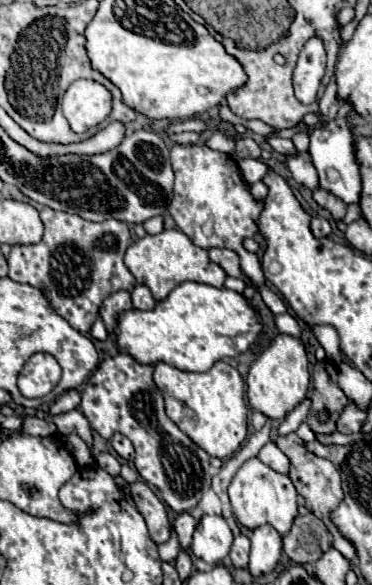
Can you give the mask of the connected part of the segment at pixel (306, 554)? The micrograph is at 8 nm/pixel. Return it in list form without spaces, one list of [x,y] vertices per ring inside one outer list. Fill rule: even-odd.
[[[313,513],[297,517],[289,535],[283,537],[283,549],[287,557],[299,565],[315,563],[331,547],[331,543],[333,539],[327,527]]]

